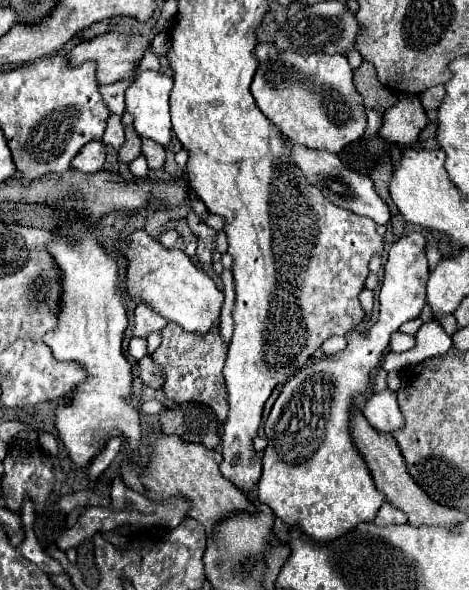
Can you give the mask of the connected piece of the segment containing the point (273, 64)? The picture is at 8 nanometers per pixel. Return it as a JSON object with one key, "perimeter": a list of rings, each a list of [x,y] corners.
{"perimeter":[[[258,43],[254,55],[258,59],[258,69],[250,89],[256,105],[290,141],[310,149],[340,153],[348,143],[364,135],[364,99],[354,87],[352,69],[344,55],[298,55],[292,51],[278,51],[274,43]]]}

